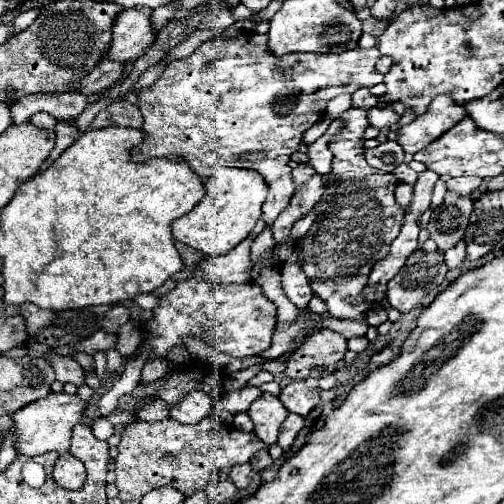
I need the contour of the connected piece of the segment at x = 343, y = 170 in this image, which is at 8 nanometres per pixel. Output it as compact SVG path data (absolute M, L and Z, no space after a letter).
M351 107L339 119L343 121L341 131L335 135L335 139L329 143L329 149L333 151L333 165L331 171L321 175L325 193L315 203L317 219L313 221L311 229L305 237L297 241L299 245L299 265L305 271L313 293L325 301L329 313L339 319L363 319L369 303L363 303L363 287L367 283L367 275L371 273L371 267L389 251L389 245L399 235L405 209L395 201L395 187L397 179L393 173L381 173L379 169L371 167L365 161L365 129L369 127L369 113L367 109L355 109Z

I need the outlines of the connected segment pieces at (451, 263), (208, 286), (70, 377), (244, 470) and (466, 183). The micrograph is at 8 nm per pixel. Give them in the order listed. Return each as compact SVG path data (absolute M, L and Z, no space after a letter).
M459 241L455 247L451 247L447 253L445 253L445 263L449 269L455 269L461 265L461 261L465 259L465 243Z
M197 267L191 279L179 281L173 291L159 299L153 319L143 329L143 343L153 349L151 359L165 359L171 347L183 347L183 335L197 335L231 357L251 357L271 347L275 317L277 309L261 293L259 285L215 285L205 281Z
M47 353L45 355L47 361L51 363L51 367L55 369L55 375L57 375L57 381L61 381L63 385L65 383L73 383L77 387L81 387L85 383L85 373L83 369L79 367L79 363L75 363L73 357L61 357L61 355L53 355L53 353Z
M241 463L241 465L235 465L231 469L231 481L239 487L239 489L245 489L249 483L251 483L251 465L249 463Z
M451 177L447 179L447 189L459 195L471 195L481 185L481 181L481 177Z

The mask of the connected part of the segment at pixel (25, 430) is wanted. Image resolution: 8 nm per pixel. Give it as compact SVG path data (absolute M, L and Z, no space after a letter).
M65 391L61 393L49 393L45 399L39 399L17 413L13 413L15 429L19 433L17 437L17 447L21 455L41 455L47 451L57 451L57 453L67 453L71 447L71 431L75 423L81 421L83 413L87 409L87 401L83 401L77 393L67 395Z

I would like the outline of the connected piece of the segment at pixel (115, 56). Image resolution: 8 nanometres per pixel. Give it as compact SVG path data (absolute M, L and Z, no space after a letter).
M147 7L123 9L119 19L113 21L111 27L111 47L107 57L119 63L127 63L143 55L149 45L155 41L155 33L151 31L151 11Z

